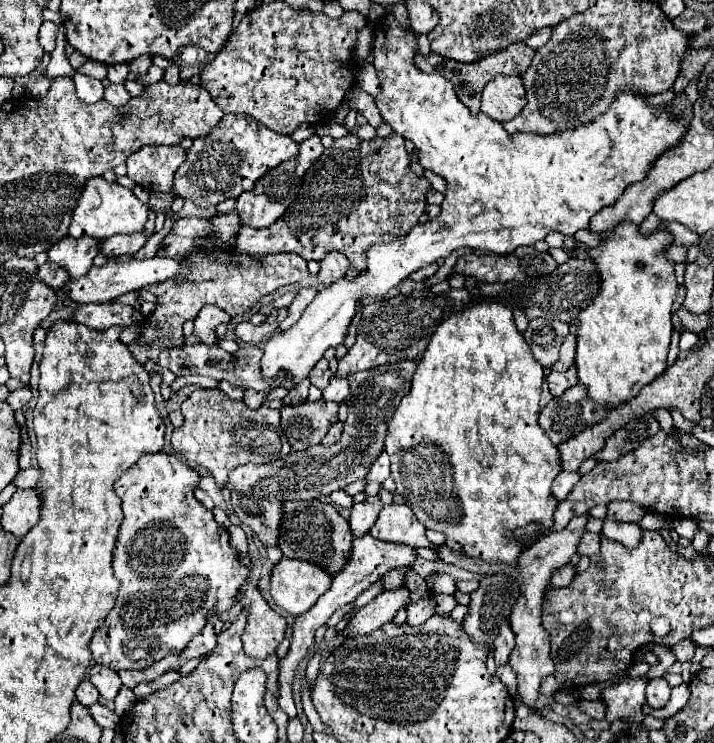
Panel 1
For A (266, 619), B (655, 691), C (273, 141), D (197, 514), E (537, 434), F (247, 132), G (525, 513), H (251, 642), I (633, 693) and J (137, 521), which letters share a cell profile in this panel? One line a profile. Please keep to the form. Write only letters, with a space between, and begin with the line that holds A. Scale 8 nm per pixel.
A H
B
C F
D J
E G
I

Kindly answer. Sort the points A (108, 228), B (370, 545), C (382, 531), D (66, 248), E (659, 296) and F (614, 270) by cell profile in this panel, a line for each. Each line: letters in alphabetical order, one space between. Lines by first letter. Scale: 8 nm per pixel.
A
B
C
D
E F

